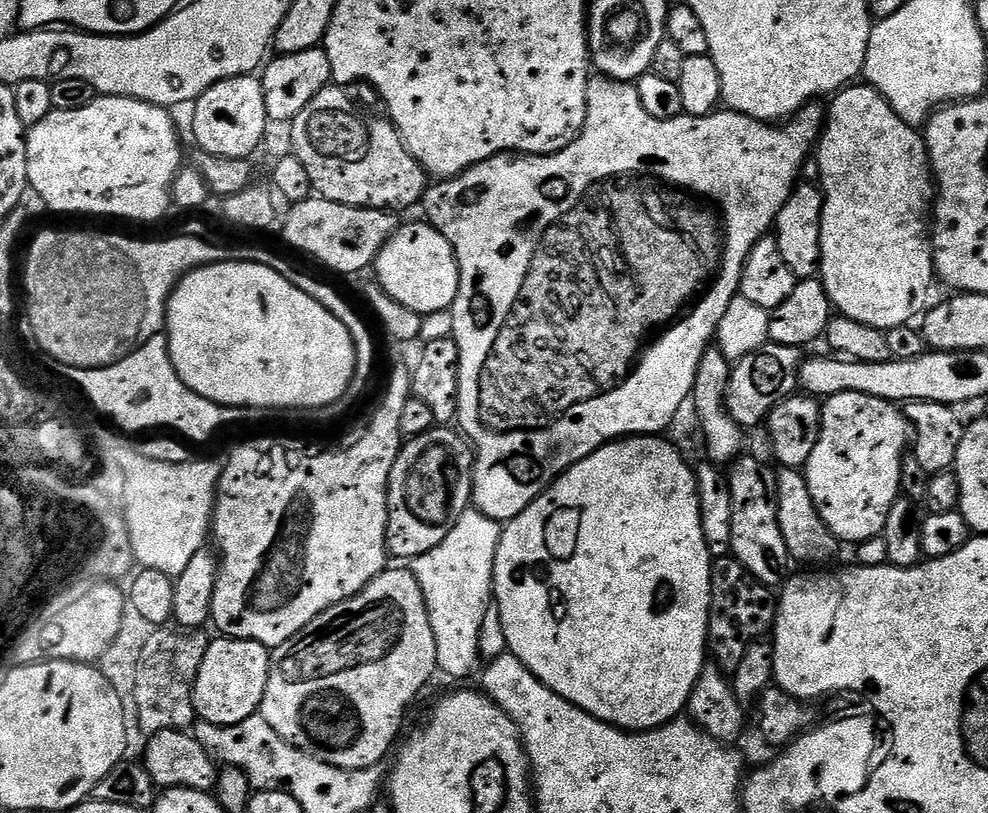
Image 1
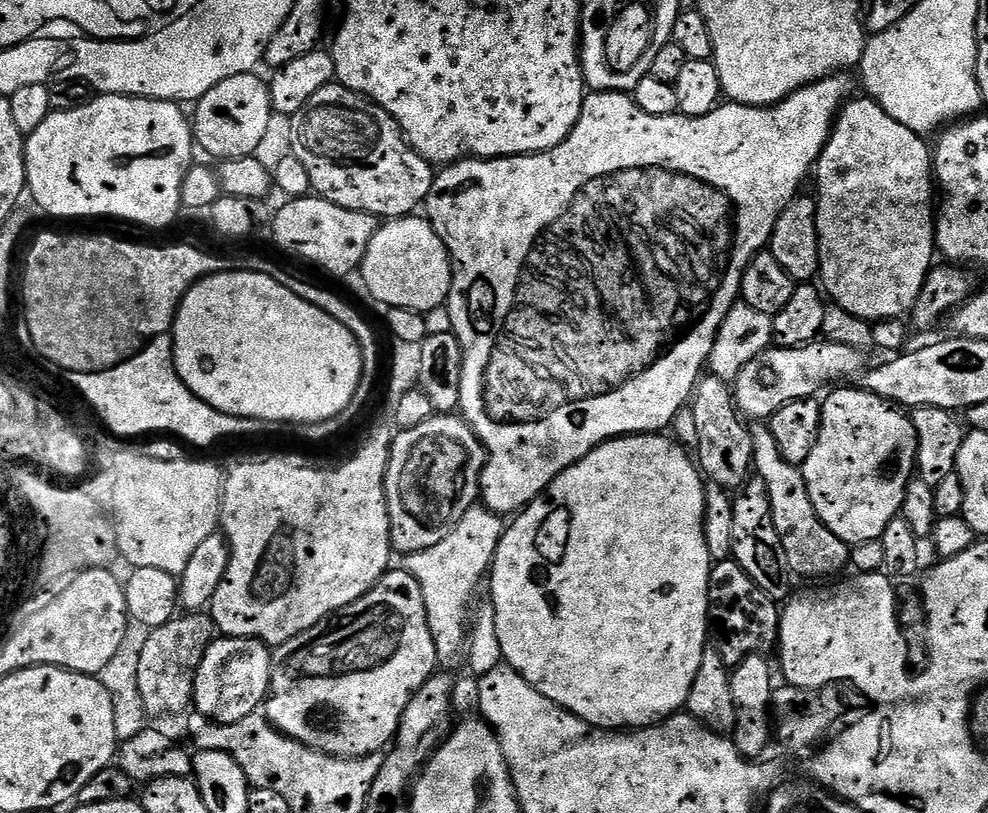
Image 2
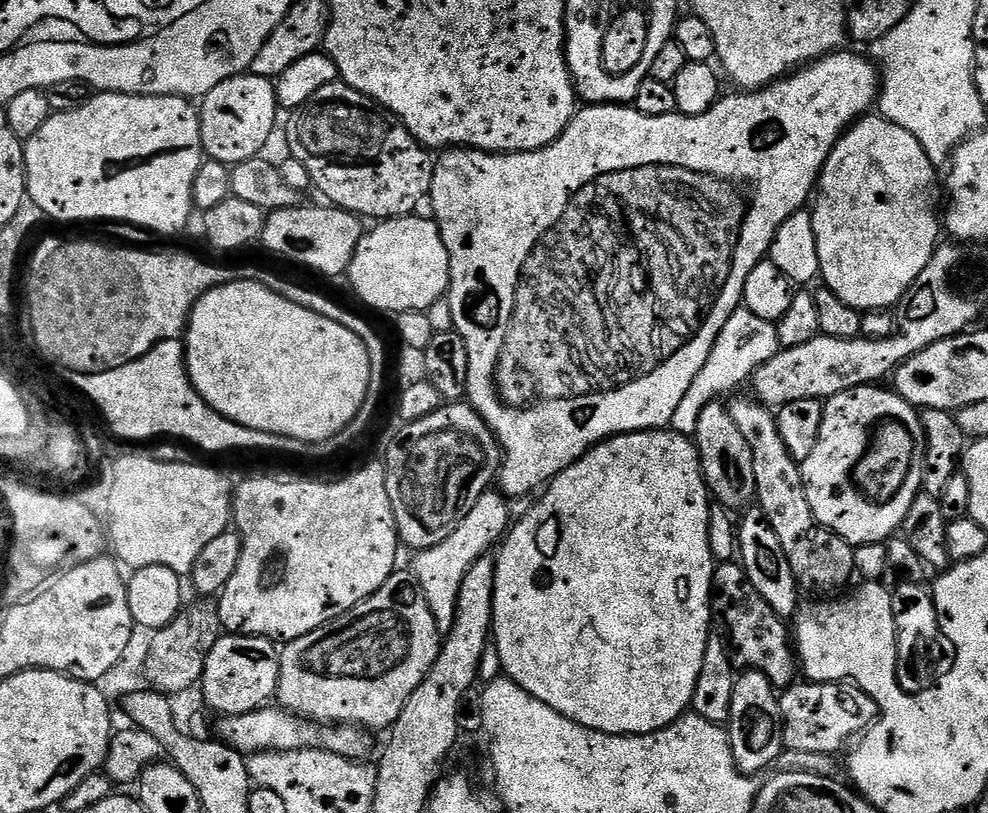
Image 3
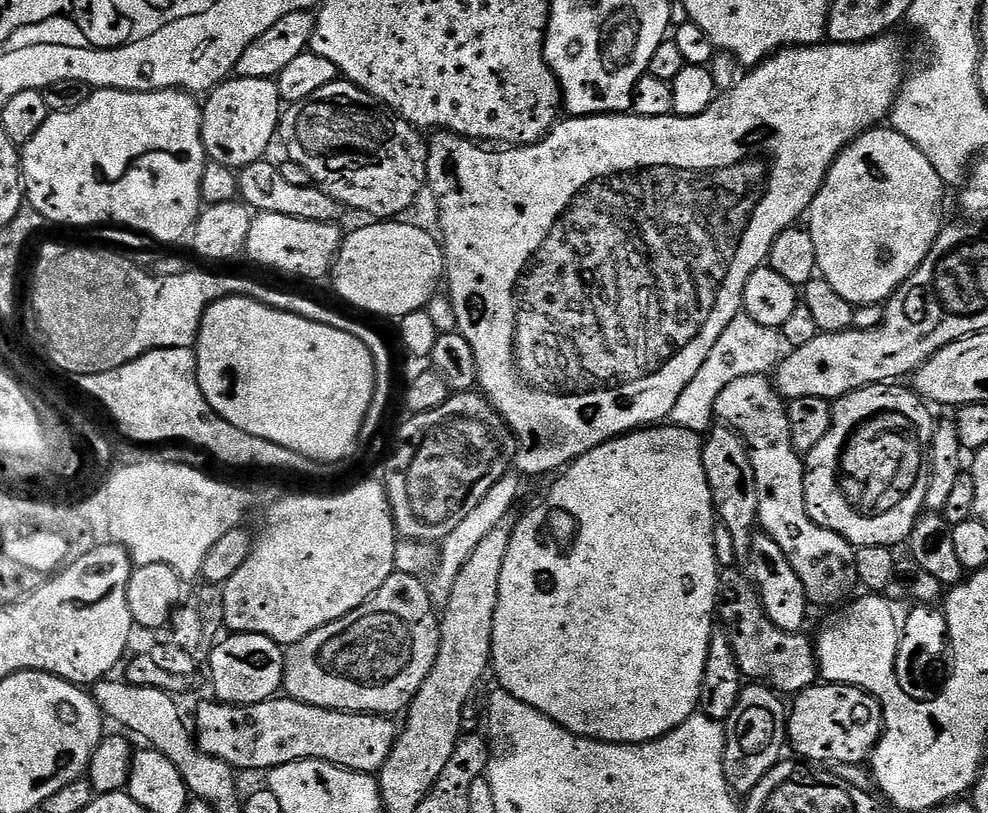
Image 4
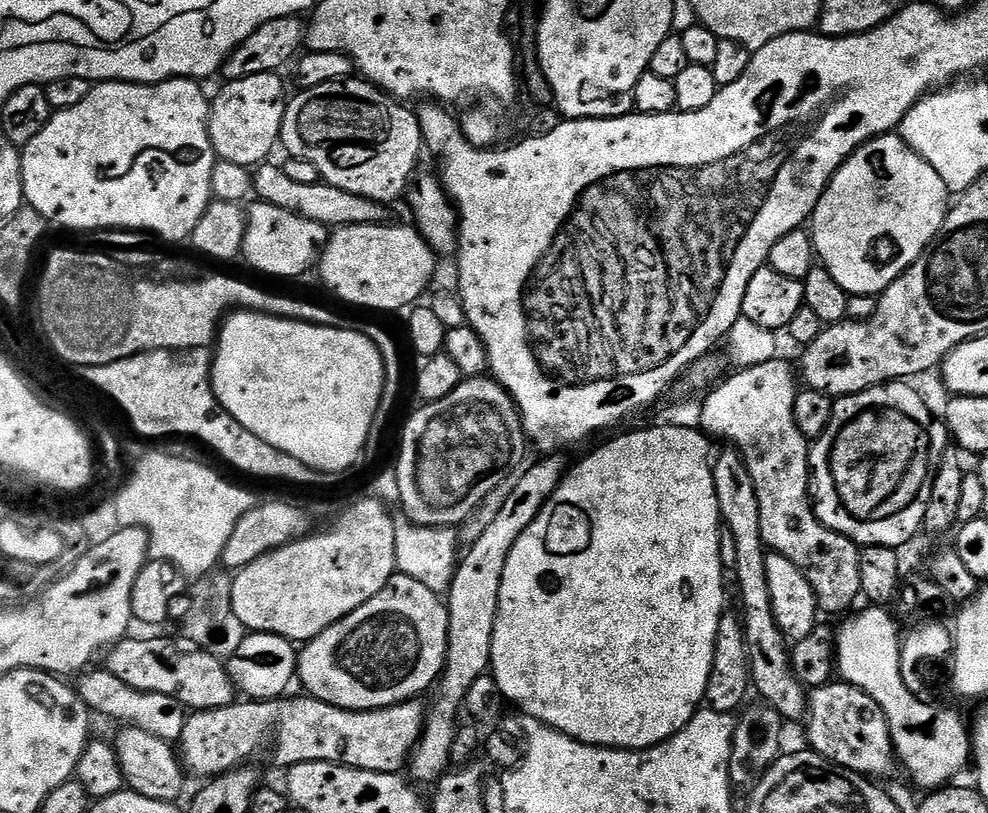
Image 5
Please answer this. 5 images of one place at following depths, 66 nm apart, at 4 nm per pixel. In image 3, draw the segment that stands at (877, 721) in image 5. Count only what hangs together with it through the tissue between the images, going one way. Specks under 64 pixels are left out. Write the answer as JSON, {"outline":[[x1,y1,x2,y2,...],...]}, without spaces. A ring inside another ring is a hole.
{"outline":[[797,682,792,687,783,689,779,702,781,722,784,724,783,747,787,750,802,750,806,754,831,756,839,753,839,748,847,740,855,741,857,737,867,732,878,719,876,700,873,696,866,695,863,688,857,688,851,682]]}

